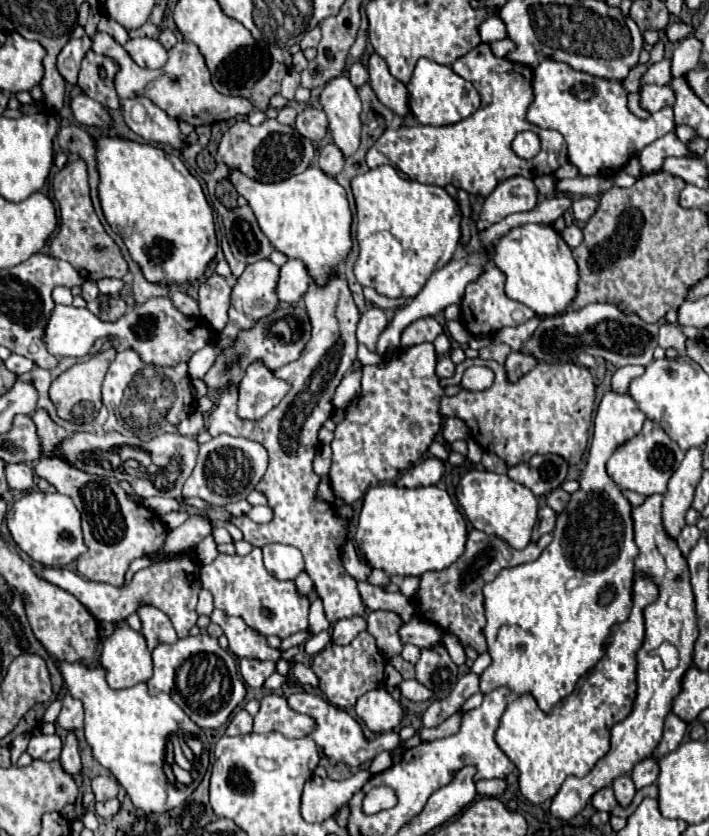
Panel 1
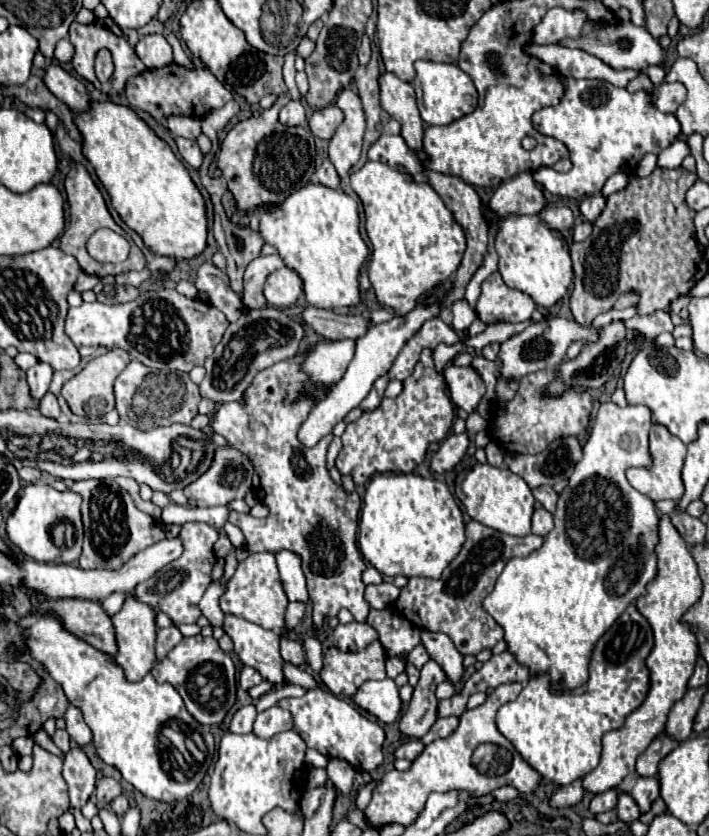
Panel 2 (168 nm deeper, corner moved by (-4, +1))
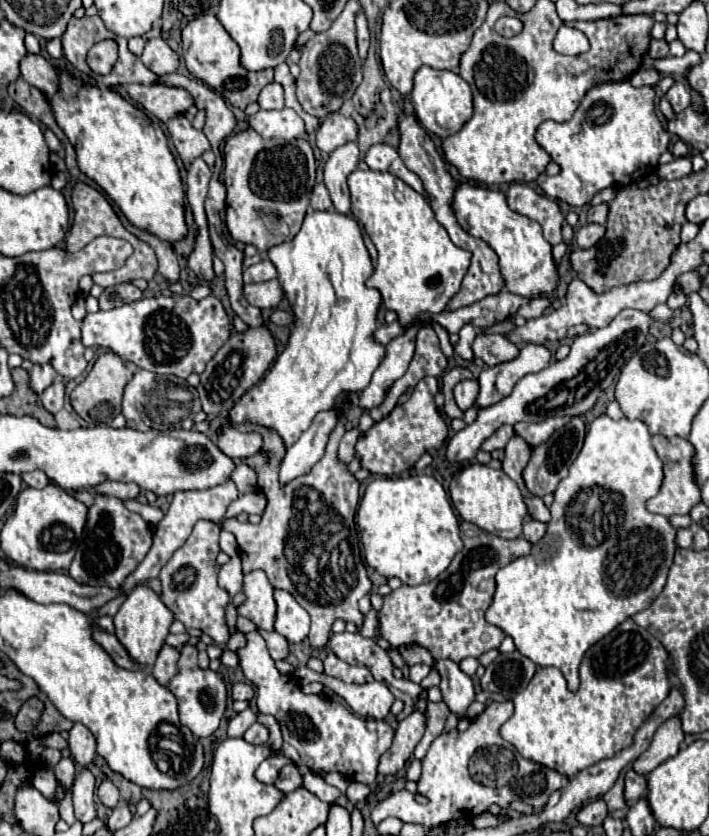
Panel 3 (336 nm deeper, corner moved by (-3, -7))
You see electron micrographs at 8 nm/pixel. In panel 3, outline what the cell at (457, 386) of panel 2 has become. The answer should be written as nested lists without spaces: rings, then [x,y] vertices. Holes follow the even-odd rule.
[[[469,379],[469,381],[459,381],[453,389],[455,393],[455,403],[461,411],[467,411],[473,403],[475,403],[475,397],[477,397],[477,381],[475,379]]]

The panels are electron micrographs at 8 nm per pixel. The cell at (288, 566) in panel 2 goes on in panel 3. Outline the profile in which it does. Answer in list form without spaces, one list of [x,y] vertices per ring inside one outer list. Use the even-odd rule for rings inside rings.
[[[275,591],[277,615],[273,629],[283,635],[289,643],[301,643],[309,635],[309,615],[307,611],[287,593]]]

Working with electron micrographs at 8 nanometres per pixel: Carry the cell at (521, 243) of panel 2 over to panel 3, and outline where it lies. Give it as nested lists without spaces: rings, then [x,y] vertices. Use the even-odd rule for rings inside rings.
[[[457,183],[451,209],[455,217],[465,217],[467,231],[473,237],[483,239],[499,257],[501,275],[505,279],[505,285],[511,293],[523,295],[523,297],[539,297],[543,293],[551,293],[557,287],[559,273],[551,259],[551,245],[541,233],[541,225],[529,217],[523,217],[509,209],[505,193],[491,191],[481,185],[469,185],[469,183]]]

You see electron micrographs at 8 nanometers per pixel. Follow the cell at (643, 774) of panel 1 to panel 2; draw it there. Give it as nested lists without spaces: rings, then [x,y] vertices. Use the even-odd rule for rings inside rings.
[[[638,777],[634,789],[630,791],[630,795],[634,797],[634,801],[638,803],[640,811],[646,813],[652,805],[652,801],[660,795],[660,783],[656,777]]]

